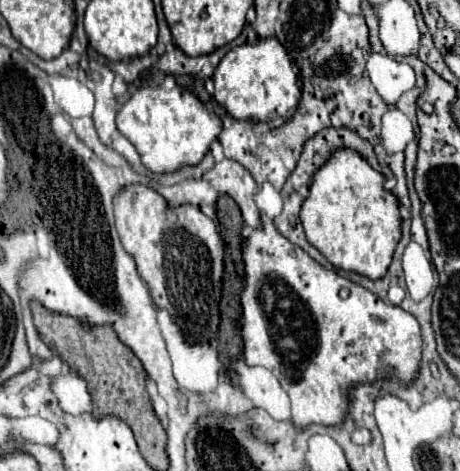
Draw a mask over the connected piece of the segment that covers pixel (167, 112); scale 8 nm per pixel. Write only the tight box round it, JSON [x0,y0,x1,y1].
[116,86,222,174]

